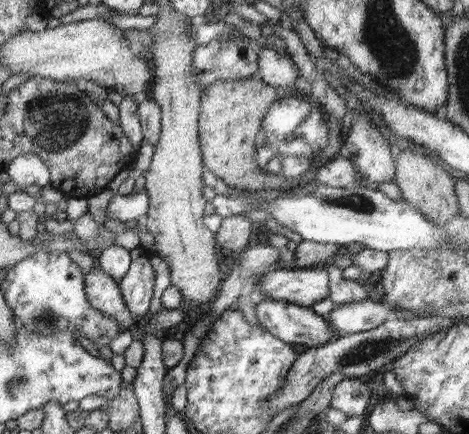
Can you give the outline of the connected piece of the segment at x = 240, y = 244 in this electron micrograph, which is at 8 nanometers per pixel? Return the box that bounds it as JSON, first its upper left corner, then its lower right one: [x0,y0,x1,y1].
[217,214,253,252]

